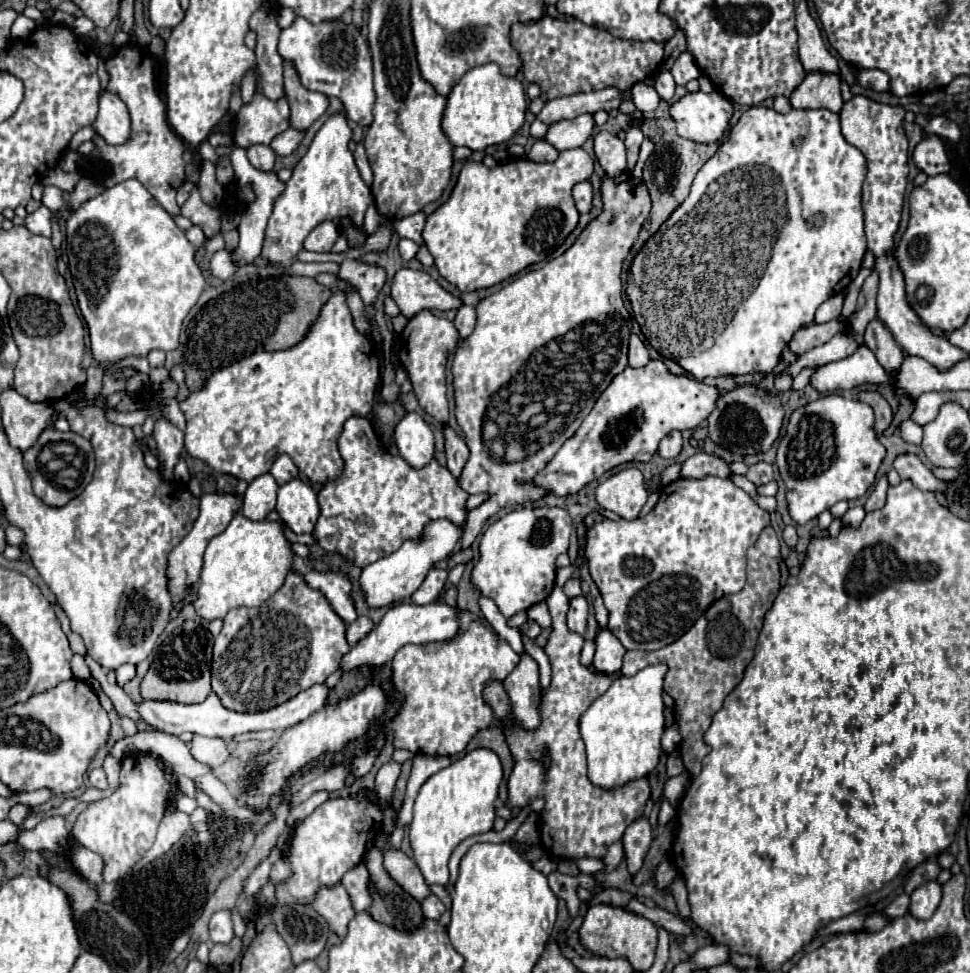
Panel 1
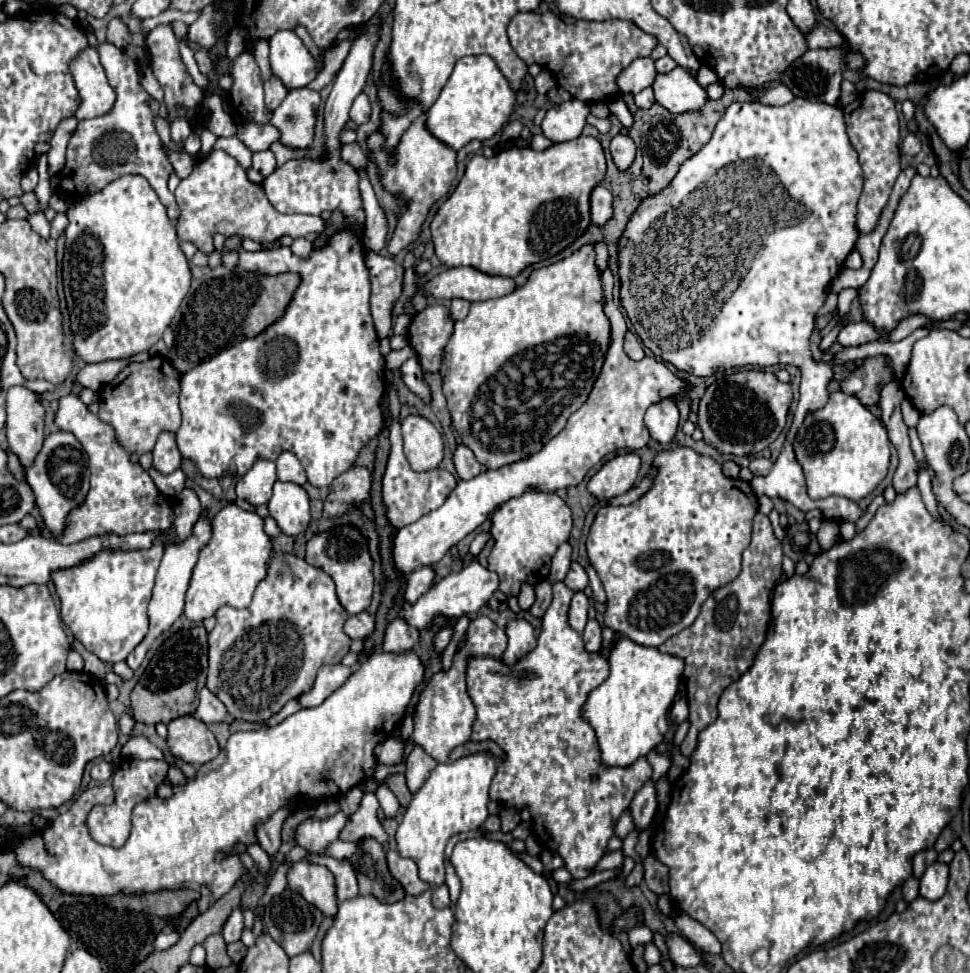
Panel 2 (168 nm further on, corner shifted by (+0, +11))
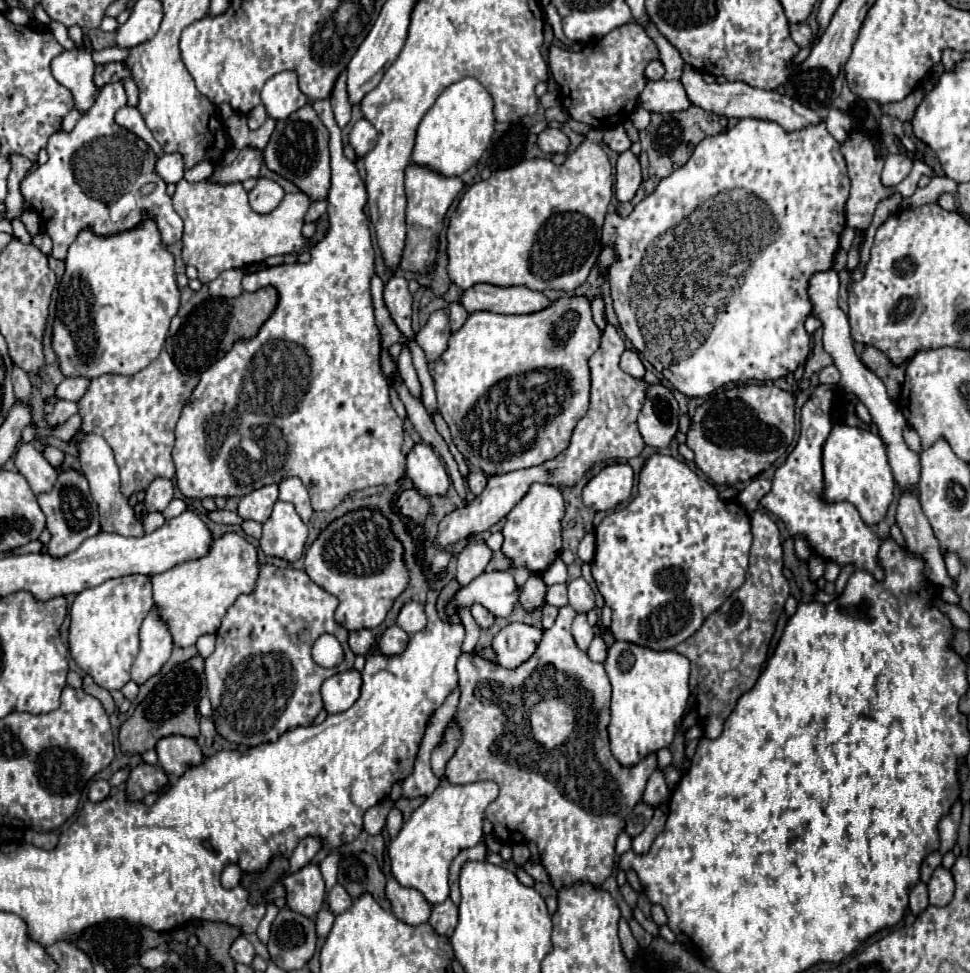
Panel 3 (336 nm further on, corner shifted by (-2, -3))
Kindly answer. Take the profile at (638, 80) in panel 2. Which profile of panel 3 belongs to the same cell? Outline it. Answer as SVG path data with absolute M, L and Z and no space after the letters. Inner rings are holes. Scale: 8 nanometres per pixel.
M654 60L654 62L650 62L650 64L646 66L644 74L646 74L646 80L648 80L648 82L662 80L662 74L664 74L664 66L662 66L662 62L660 62L660 60Z

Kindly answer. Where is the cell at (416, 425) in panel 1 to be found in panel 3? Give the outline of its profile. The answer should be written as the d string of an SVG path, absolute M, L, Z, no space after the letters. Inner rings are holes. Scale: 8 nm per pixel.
M416 444L408 452L406 476L412 480L414 488L426 496L442 496L450 486L450 478L442 458L434 452L430 444Z

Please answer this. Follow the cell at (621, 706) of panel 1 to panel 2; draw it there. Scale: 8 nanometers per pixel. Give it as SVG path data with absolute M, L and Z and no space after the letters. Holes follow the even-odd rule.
M622 636L614 642L608 662L610 676L588 696L582 714L596 730L602 762L606 766L630 766L664 740L668 730L668 710L682 680L684 660Z

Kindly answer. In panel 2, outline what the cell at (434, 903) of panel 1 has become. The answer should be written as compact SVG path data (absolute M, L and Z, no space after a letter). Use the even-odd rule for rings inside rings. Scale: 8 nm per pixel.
M446 884L434 888L434 892L432 892L432 904L434 904L436 908L446 908L446 906L450 906L450 894L448 894L448 886L446 886Z

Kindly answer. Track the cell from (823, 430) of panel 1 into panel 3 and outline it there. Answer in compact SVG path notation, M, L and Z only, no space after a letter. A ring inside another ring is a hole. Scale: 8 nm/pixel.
M836 422L822 448L824 488L822 498L826 502L850 502L860 512L868 526L884 520L886 510L894 496L894 476L888 464L884 442L870 430L854 428Z

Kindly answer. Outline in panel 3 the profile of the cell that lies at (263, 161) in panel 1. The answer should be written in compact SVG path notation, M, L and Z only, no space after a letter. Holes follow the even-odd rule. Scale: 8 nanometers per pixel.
M258 178L258 184L250 192L250 206L260 214L268 214L280 204L282 198L284 198L284 190L278 182L270 178Z

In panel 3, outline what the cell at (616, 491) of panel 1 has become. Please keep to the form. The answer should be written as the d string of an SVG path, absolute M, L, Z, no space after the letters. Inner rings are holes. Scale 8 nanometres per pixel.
M628 464L606 466L598 476L594 476L584 486L582 502L596 512L614 510L620 502L630 498L632 488L634 488L634 470Z

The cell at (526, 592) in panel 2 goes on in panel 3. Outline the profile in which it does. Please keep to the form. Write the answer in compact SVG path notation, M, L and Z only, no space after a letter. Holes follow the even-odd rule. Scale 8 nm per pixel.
M532 574L526 580L524 588L522 588L520 606L526 612L534 612L536 608L540 608L544 604L544 598L546 598L546 584L544 584L544 580L538 574Z

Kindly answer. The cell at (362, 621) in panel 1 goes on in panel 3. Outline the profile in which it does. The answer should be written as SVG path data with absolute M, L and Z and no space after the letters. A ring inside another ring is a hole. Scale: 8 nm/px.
M358 630L358 632L350 632L350 650L354 654L368 654L374 642L374 634L372 630Z

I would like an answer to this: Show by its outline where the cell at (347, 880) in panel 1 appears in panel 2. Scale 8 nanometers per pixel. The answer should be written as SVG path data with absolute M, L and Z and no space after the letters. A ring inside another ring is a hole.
M308 856L308 860L324 864L334 874L334 880L336 880L336 898L340 902L348 900L348 898L354 898L358 894L356 874L354 874L354 870L352 870L348 860L336 860L336 858L330 858L330 856Z

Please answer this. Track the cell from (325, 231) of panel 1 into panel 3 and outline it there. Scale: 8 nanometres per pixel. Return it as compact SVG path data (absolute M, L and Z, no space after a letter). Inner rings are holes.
M180 180L176 184L176 194L172 196L174 210L184 220L182 236L182 258L186 266L198 270L202 284L208 284L228 268L244 268L252 262L262 262L276 254L298 254L308 240L302 234L304 216L310 206L310 196L304 192L286 194L276 210L268 214L258 214L248 204L248 192L240 182L222 184L216 180L188 182Z

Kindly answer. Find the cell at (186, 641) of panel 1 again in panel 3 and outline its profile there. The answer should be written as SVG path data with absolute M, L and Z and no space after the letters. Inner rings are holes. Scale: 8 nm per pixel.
M196 654L194 658L174 666L166 676L162 676L160 682L154 686L154 690L134 708L134 714L120 728L122 750L128 754L144 754L146 750L154 748L160 738L172 734L196 738L200 734L198 702L204 694L206 694L204 658Z

